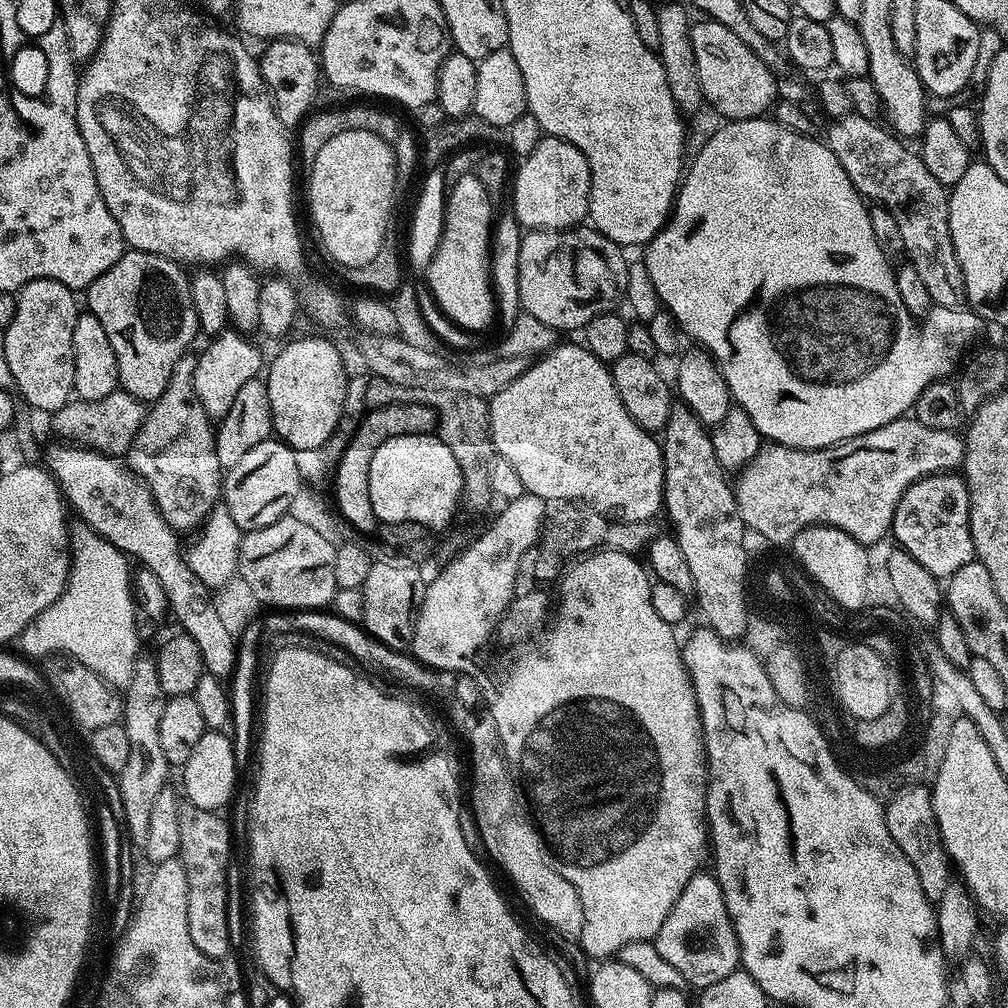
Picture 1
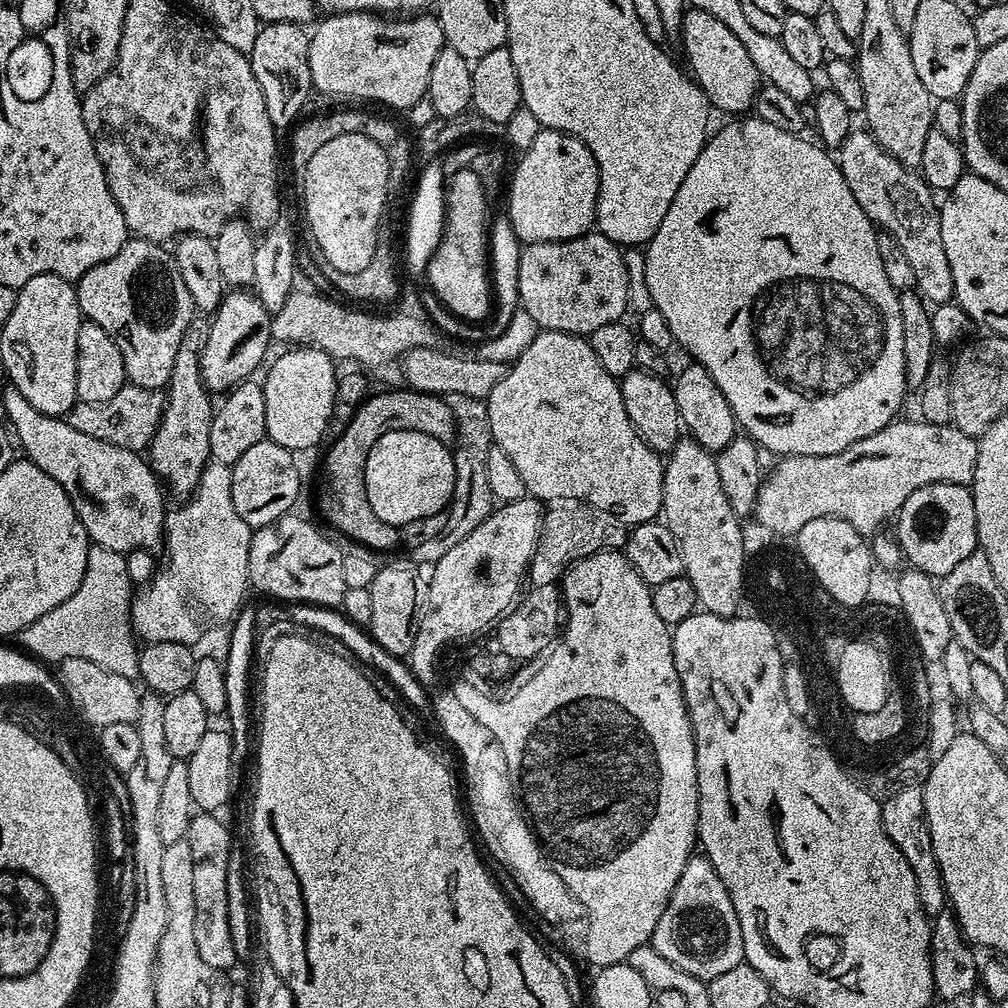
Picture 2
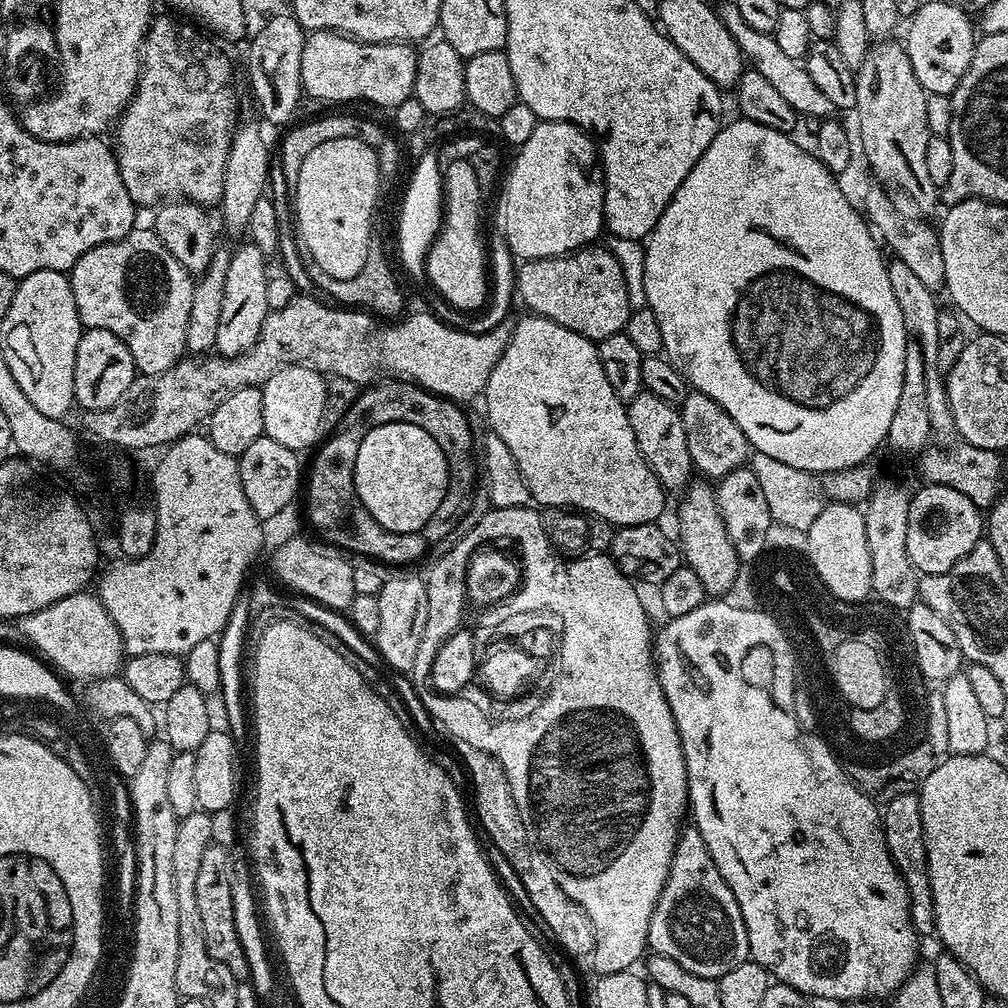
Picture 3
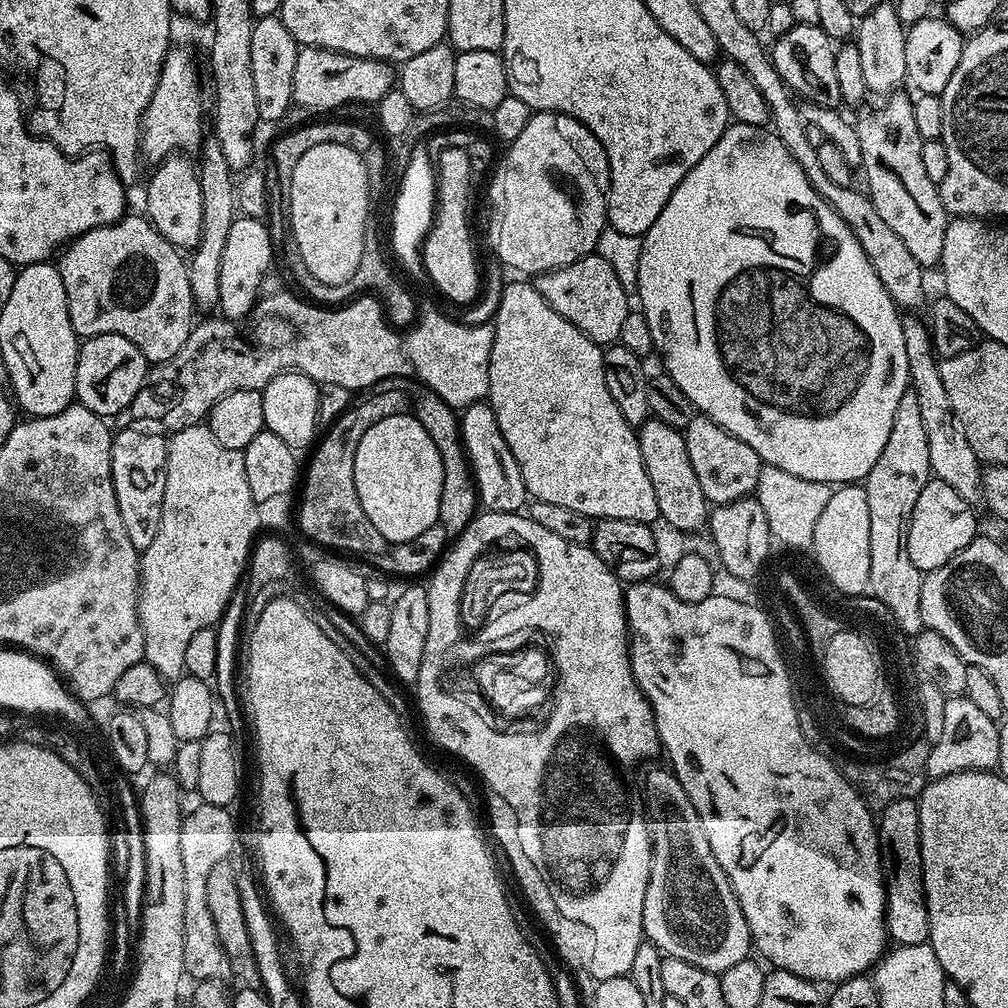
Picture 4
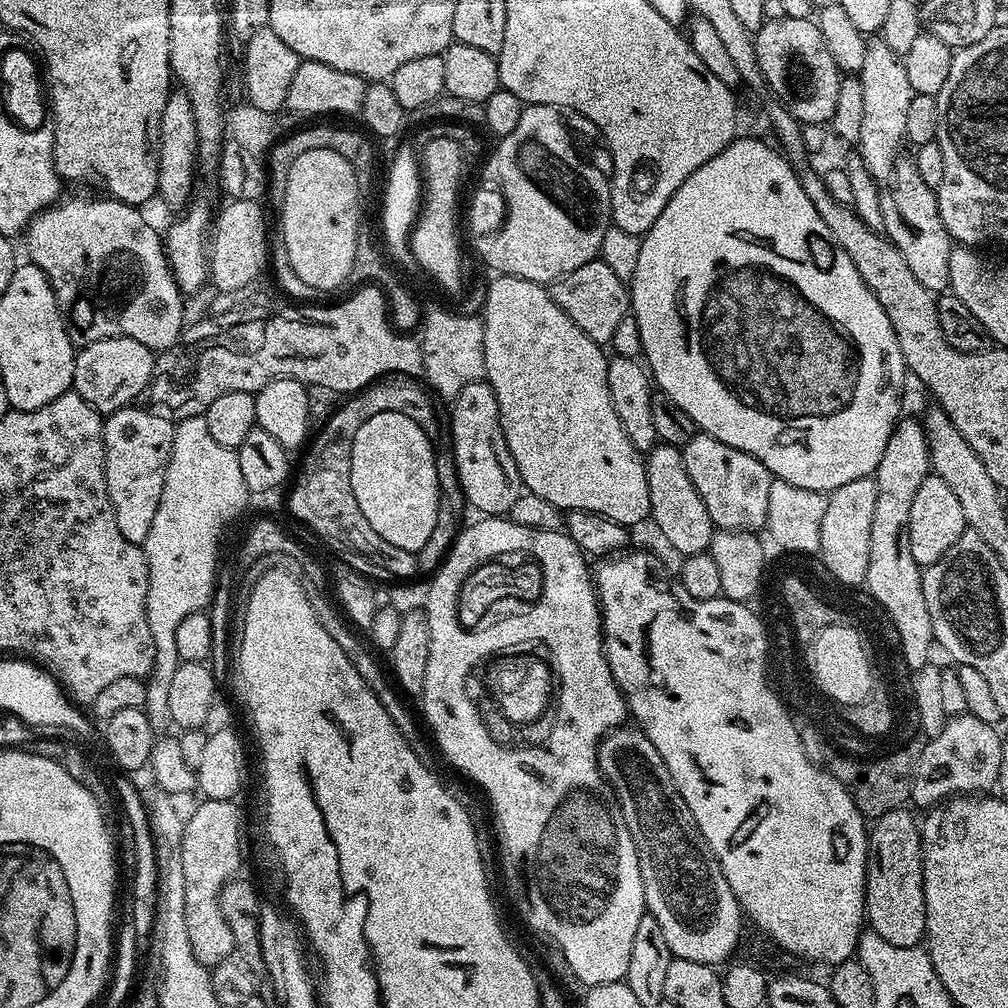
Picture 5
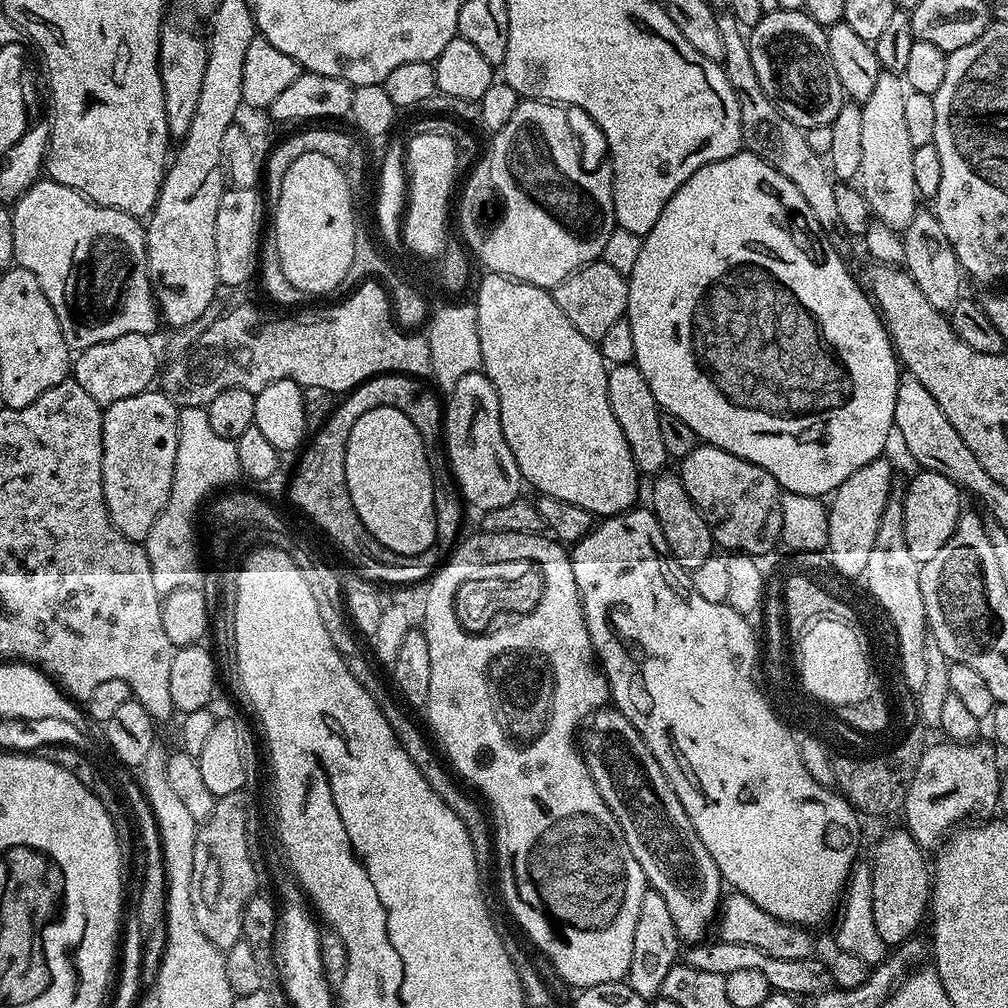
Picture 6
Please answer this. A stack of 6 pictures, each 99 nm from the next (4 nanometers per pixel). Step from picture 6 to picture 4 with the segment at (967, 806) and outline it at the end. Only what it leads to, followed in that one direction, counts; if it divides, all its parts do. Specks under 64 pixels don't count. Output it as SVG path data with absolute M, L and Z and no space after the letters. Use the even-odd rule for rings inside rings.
M966 695L950 696L946 699L946 711L942 718L942 738L938 738L928 749L929 777L949 776L959 772L986 772L996 768L998 762L997 721L978 710Z

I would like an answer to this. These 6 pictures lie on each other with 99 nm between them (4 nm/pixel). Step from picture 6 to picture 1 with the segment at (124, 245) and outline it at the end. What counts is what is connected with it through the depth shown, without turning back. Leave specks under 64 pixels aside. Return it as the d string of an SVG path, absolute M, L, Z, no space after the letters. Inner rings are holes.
M125 250L122 258L118 258L118 262L114 262L114 266L110 266L110 270L106 270L106 274L102 274L102 278L98 278L86 289L86 296L88 296L87 311L91 312L94 318L98 318L98 322L102 322L102 330L106 330L106 334L110 338L110 346L114 346L114 358L118 358L119 387L123 391L129 392L138 401L151 402L160 397L162 390L166 390L166 382L170 382L170 374L174 374L174 366L178 366L180 359L191 349L188 347L191 346L192 339L198 336L194 302L190 298L190 290L188 289L190 280L187 275L184 277L184 272L185 269L175 260L167 260L158 254L150 254L149 252Z

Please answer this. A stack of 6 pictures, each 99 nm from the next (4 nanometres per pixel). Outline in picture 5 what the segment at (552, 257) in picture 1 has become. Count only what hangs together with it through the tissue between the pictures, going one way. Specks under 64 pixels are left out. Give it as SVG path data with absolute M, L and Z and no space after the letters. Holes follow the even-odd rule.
M602 259L586 262L586 266L578 266L570 274L550 285L552 301L555 302L595 344L611 345L614 330L618 322L630 314L630 288L625 281L614 275L614 270L606 266Z

